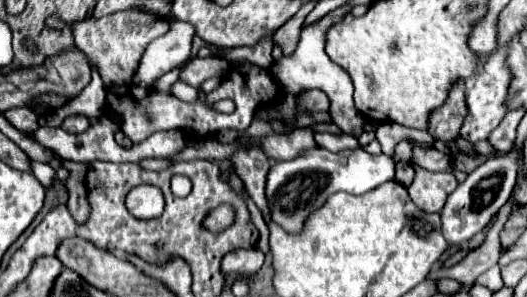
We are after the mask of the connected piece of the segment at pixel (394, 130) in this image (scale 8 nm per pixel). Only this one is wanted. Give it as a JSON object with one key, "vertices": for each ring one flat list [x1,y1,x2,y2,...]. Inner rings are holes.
{"vertices":[[383,123,379,129,377,129,377,141,381,143,381,149,385,155,393,157,395,155,395,145,405,139,405,137,411,137,415,141,425,141,425,143,431,143,433,139,427,135,427,131,419,131,419,129,407,129,403,125,397,125,397,123]]}

